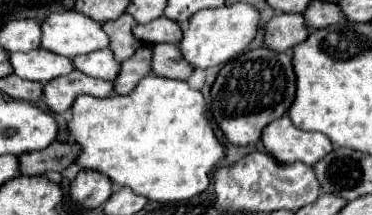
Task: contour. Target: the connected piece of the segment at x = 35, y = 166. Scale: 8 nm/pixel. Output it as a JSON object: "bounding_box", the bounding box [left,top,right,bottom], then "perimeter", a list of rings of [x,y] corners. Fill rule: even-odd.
{"bounding_box":[19,141,81,175],"perimeter":[[[55,141],[43,151],[23,153],[19,157],[21,173],[23,175],[45,175],[49,171],[65,171],[71,163],[75,163],[75,157],[79,157],[79,151],[81,151],[79,143]]]}

